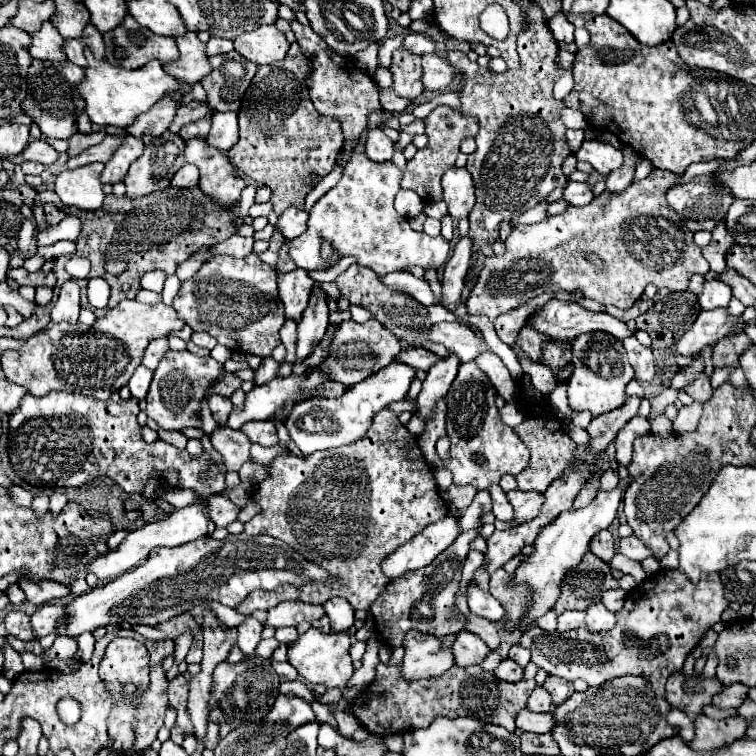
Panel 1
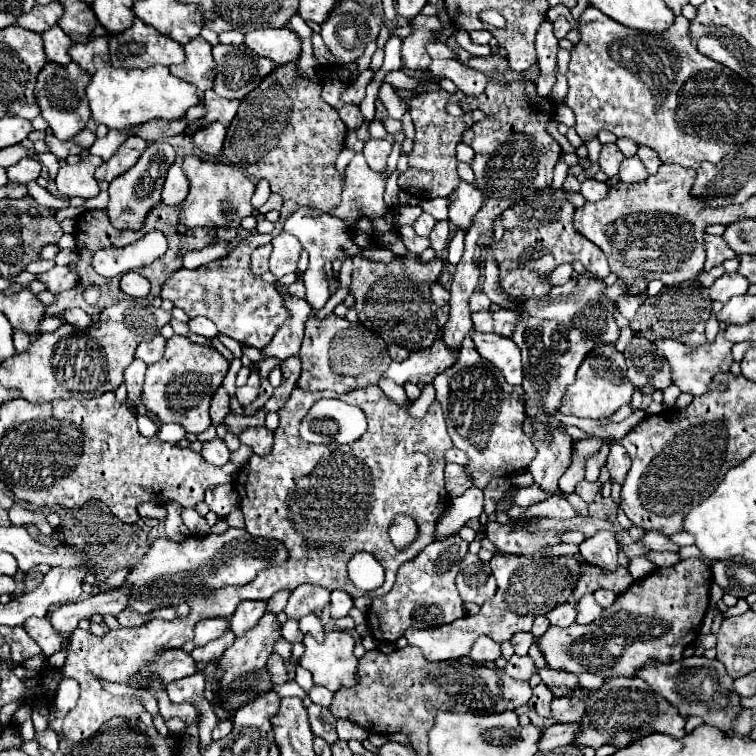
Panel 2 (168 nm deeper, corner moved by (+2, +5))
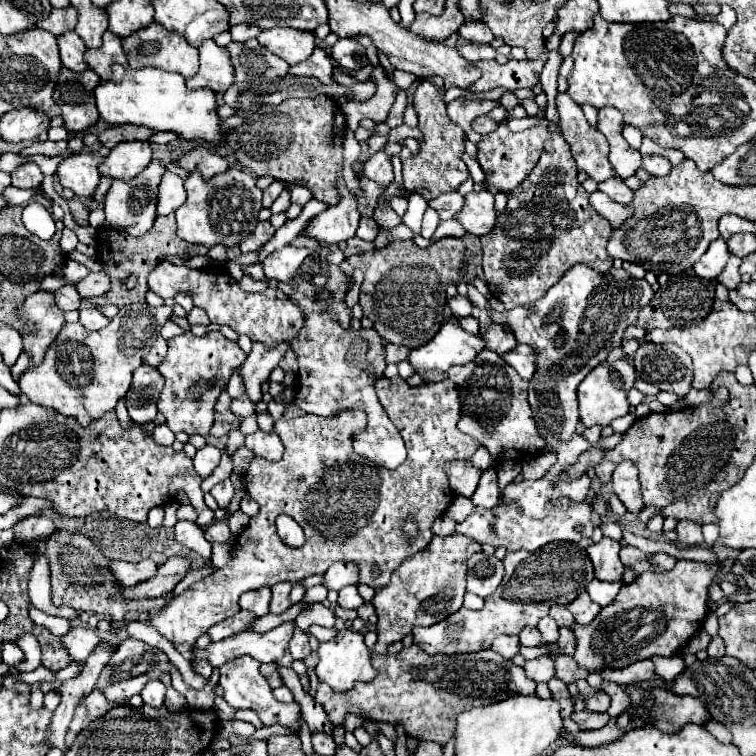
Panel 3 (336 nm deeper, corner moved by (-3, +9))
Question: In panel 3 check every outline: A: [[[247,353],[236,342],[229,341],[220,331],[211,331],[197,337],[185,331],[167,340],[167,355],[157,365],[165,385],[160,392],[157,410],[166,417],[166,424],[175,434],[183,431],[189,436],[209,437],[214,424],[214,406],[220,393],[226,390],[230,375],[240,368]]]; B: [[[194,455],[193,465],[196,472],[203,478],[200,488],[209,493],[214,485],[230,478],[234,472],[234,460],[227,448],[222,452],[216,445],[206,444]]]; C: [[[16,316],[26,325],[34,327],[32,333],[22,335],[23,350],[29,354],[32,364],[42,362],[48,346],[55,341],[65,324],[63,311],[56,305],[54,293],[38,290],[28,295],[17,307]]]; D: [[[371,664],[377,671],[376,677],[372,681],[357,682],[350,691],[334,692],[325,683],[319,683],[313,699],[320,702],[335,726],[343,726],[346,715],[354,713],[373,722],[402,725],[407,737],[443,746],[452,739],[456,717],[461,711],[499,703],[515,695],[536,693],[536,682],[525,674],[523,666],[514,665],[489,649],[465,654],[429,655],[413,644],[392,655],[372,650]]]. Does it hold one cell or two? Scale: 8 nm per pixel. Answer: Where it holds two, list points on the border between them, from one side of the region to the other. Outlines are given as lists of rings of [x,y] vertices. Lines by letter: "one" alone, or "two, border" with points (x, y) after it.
A: one
B: two, border (223, 452), (219, 457), (217, 466), (203, 479)
C: one
D: one

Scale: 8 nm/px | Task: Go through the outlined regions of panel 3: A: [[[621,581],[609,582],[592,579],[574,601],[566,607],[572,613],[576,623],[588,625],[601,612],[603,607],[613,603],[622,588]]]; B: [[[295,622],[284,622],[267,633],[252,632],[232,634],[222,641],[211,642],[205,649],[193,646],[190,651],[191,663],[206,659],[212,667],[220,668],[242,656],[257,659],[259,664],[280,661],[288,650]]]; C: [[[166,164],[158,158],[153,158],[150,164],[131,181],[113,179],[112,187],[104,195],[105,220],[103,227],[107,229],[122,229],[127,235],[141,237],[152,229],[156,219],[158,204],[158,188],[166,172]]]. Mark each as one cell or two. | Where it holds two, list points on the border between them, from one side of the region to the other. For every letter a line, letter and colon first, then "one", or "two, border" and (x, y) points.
A: two, border (586, 590), (587, 594), (602, 607)
B: one
C: one

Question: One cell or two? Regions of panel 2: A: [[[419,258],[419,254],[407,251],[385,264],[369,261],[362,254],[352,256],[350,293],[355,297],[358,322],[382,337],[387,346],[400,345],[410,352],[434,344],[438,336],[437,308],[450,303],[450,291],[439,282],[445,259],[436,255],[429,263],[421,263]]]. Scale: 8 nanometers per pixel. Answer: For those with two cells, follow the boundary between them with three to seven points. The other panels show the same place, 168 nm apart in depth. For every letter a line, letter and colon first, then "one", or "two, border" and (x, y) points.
A: two, border (438, 282), (434, 281), (430, 285), (431, 299), (438, 306)

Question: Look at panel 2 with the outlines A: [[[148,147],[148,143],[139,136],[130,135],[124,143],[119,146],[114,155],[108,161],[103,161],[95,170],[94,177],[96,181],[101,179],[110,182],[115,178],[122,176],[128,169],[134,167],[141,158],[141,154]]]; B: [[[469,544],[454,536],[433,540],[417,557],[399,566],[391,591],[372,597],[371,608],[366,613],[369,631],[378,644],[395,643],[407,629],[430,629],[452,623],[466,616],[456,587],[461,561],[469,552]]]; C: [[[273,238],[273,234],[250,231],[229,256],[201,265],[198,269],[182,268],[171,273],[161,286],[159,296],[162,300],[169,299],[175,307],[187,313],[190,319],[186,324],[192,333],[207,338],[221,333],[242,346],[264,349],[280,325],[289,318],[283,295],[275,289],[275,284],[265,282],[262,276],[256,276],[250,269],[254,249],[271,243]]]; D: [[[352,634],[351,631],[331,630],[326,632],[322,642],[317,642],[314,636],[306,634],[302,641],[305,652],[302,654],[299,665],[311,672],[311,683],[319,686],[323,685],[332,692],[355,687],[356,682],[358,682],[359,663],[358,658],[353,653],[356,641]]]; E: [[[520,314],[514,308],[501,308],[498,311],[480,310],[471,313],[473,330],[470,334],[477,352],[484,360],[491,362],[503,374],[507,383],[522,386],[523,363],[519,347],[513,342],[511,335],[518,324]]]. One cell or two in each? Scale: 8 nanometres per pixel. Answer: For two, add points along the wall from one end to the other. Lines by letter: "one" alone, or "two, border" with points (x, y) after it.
A: one
B: one
C: two, border (190, 318), (197, 315), (206, 316), (216, 326), (218, 332)
D: one
E: two, border (472, 331), (492, 332), (509, 338)

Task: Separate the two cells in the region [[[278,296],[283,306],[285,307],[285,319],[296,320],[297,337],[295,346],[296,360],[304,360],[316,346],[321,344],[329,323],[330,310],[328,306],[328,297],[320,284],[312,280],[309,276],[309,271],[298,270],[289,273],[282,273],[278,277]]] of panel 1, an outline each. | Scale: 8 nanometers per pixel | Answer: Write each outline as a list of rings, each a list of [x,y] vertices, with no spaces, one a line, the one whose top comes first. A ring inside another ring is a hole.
[[[304,270],[282,273],[277,282],[278,296],[285,307],[285,319],[293,319],[299,323],[316,282],[309,276],[309,271]]]
[[[316,283],[311,292],[309,303],[302,312],[300,322],[297,323],[297,337],[295,346],[296,360],[304,360],[316,346],[321,344],[329,323],[330,310],[328,297],[320,284]]]

